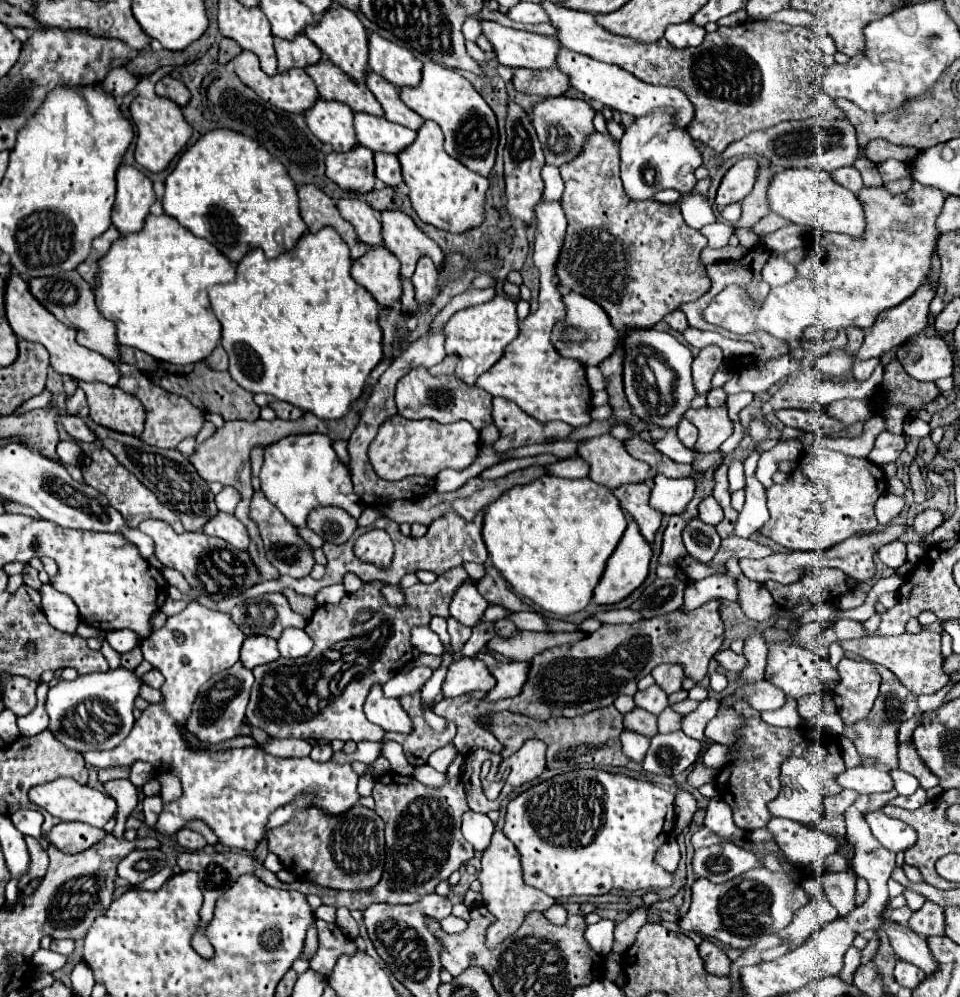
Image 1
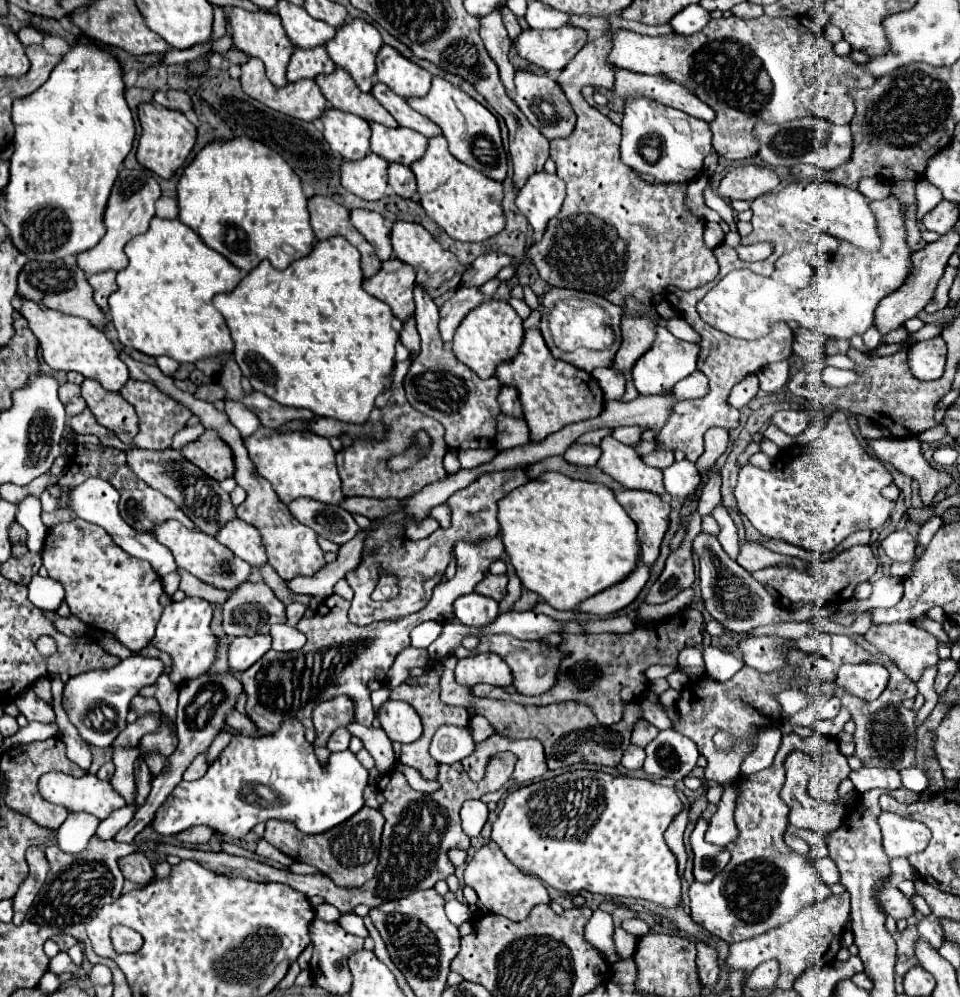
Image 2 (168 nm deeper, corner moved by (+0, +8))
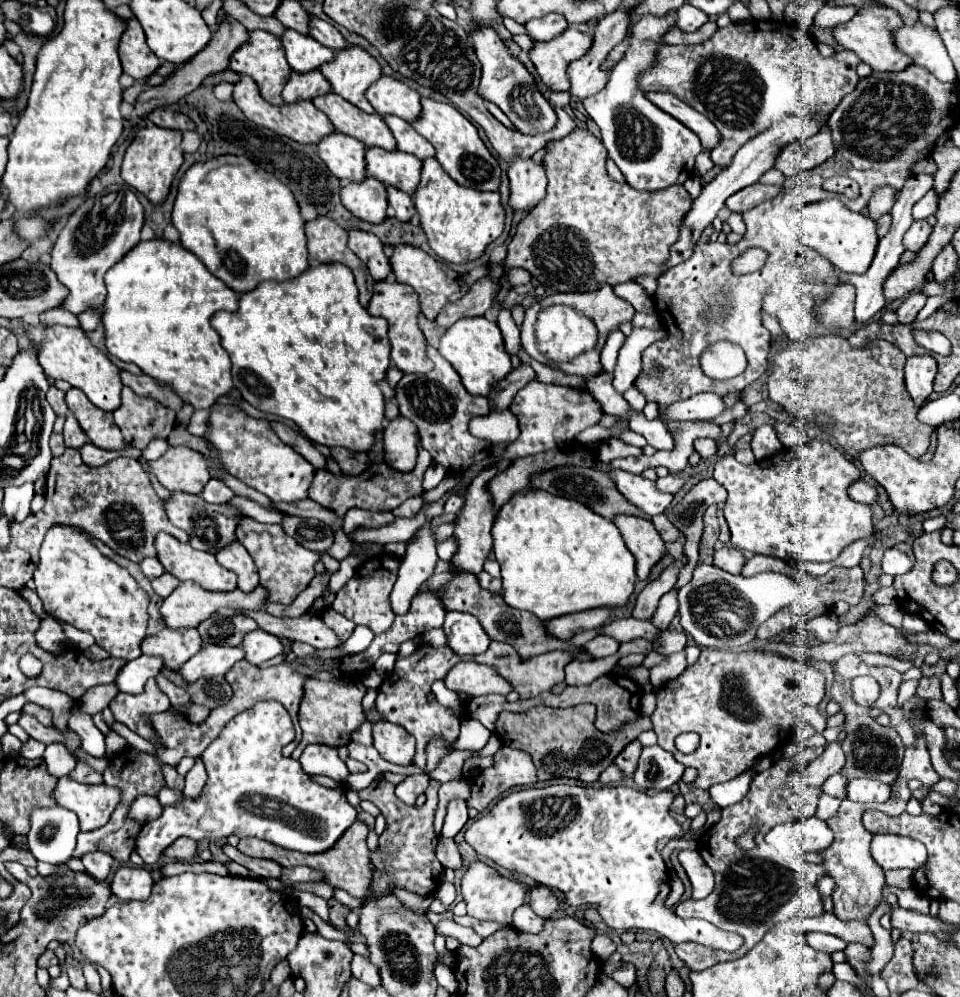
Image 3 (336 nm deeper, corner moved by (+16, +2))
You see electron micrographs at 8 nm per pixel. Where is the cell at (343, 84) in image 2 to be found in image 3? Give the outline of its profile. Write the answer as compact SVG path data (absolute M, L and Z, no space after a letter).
M328 92L324 96L312 98L312 104L328 116L328 120L336 126L336 130L362 140L366 146L380 146L384 150L394 150L396 142L390 136L388 126L382 122L378 114L366 114L354 104L346 102L336 92Z

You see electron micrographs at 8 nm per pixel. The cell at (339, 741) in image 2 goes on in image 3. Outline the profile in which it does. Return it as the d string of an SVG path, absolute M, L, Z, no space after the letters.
M324 744L306 746L300 756L300 764L306 774L324 774L340 784L346 782L350 776L350 770L340 760L338 750L332 746L324 746Z

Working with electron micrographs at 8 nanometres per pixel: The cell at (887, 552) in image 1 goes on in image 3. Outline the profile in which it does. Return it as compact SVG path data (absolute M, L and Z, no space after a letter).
M886 548L884 550L884 556L882 556L882 572L884 574L898 576L898 574L908 572L910 568L912 568L912 562L902 550L898 550L898 548Z

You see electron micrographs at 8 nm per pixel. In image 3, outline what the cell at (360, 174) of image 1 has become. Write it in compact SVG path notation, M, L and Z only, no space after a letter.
M366 176L360 182L350 182L340 188L340 198L346 208L366 220L366 222L382 222L386 218L386 188L380 180Z

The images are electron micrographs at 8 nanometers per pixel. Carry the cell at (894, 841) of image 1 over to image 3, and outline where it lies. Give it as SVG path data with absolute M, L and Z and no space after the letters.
M884 832L874 834L870 852L872 852L872 858L884 870L896 870L896 868L916 870L924 866L924 860L926 860L924 844L898 834L884 834Z

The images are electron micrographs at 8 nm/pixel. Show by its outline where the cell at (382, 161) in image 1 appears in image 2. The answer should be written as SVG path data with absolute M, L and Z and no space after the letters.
M390 164L388 168L388 184L402 198L414 198L416 194L416 178L410 168L400 164Z

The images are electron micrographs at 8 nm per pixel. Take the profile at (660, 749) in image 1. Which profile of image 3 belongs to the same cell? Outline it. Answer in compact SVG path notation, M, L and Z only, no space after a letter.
M654 744L654 746L642 748L642 754L632 778L644 790L648 788L668 790L682 778L682 774L684 774L684 766L670 752Z

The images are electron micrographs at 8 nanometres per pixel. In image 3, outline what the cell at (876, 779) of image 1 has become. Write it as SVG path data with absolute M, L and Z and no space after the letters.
M854 778L846 784L846 798L854 802L886 802L890 786L872 778Z

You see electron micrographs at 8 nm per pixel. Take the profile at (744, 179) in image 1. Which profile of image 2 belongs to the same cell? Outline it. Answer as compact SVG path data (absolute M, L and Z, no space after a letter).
M742 166L734 168L722 180L718 192L730 200L754 200L780 184L780 178L762 166Z

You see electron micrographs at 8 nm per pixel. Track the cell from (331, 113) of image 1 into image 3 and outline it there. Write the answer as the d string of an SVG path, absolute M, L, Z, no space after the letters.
M338 130L324 136L318 144L318 156L324 160L328 170L344 182L364 180L366 164L364 150L366 146L360 140L352 140L352 136L342 134Z

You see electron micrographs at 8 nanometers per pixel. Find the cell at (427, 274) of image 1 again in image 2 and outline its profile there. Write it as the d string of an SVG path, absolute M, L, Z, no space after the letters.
M416 286L414 292L416 300L416 324L418 334L422 340L422 352L418 358L412 360L410 370L404 380L406 398L410 404L414 404L416 410L436 418L444 428L444 440L452 450L470 450L470 448L490 448L494 446L494 418L500 414L498 406L498 394L500 394L500 382L496 378L482 380L478 378L466 364L456 360L452 350L444 348L444 342L438 332L438 306L434 300Z

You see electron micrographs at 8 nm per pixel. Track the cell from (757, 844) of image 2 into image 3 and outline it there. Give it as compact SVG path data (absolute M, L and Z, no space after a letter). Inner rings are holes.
M780 758L770 766L768 770L756 774L750 782L748 794L734 806L722 810L722 818L718 824L708 828L702 838L698 840L698 852L704 858L704 862L714 870L716 886L710 896L702 900L688 898L684 902L678 902L676 914L680 918L704 918L712 924L716 924L720 930L740 934L744 938L744 944L736 952L720 952L714 948L706 948L696 942L682 942L676 946L676 954L680 960L684 960L692 970L704 970L718 962L736 960L744 956L756 942L762 940L762 936L780 920L788 920L794 914L790 914L790 908L804 908L804 914L822 914L822 900L820 892L816 888L816 880L820 876L826 876L824 868L820 864L810 864L804 860L792 860L792 862L774 862L768 844L764 842L764 834L782 822L790 820L802 820L816 812L818 804L818 788L806 788L800 792L792 792L790 788L790 760ZM750 828L758 828L754 840L756 848L744 850L738 846L738 838L748 832Z

